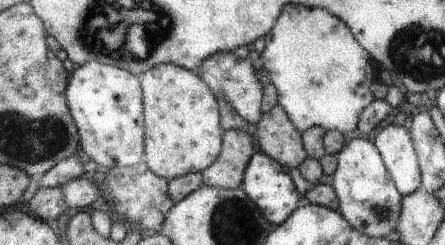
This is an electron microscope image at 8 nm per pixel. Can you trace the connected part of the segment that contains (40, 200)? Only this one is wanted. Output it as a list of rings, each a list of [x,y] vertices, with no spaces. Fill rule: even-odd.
[[[63,186],[42,187],[37,190],[35,196],[30,200],[30,213],[36,218],[55,219],[59,217],[65,209],[67,202]]]

